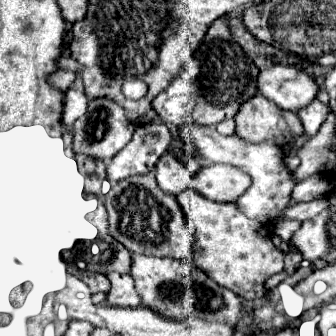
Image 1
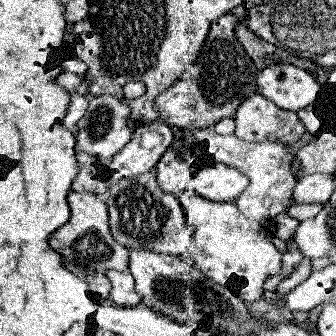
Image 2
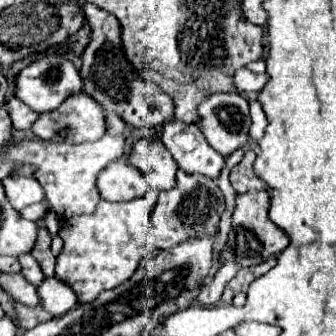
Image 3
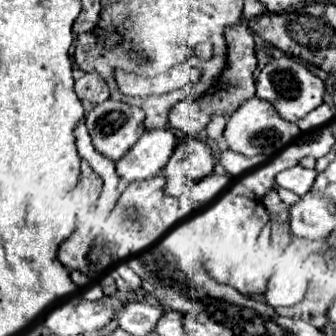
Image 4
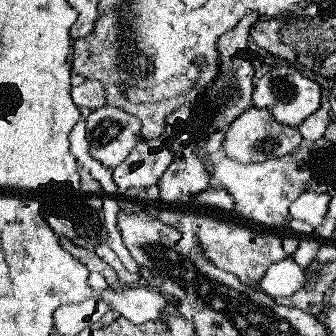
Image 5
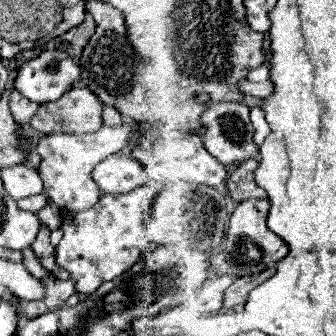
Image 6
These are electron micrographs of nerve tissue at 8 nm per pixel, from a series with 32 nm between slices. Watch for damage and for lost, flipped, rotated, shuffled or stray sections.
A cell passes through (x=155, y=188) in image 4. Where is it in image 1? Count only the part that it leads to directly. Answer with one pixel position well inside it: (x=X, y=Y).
(x=145, y=220)

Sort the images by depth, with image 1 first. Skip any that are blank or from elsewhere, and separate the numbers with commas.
1, 2, 6, 3, 5, 4

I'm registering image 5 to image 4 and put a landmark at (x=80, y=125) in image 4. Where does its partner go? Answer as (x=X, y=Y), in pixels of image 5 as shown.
(x=79, y=132)

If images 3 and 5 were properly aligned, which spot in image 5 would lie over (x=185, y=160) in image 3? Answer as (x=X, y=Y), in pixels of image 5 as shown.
(x=148, y=176)

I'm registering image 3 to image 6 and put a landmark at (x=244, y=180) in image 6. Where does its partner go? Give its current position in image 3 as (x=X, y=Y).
(x=244, y=172)

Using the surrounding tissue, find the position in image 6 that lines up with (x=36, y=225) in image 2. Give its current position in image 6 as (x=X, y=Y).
(x=299, y=233)

